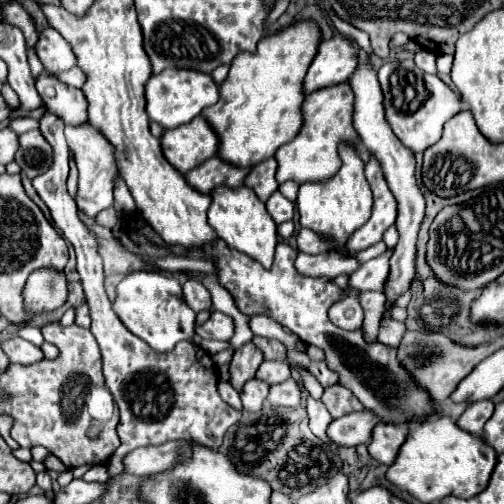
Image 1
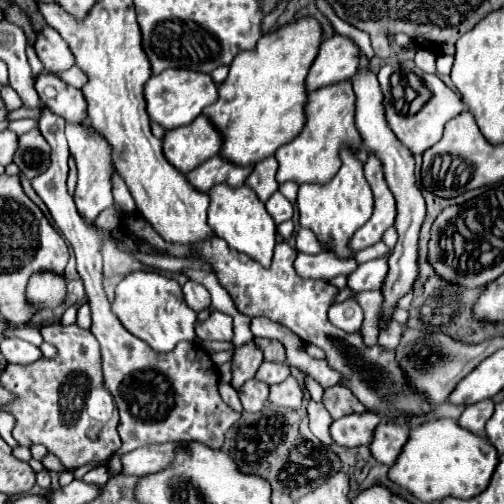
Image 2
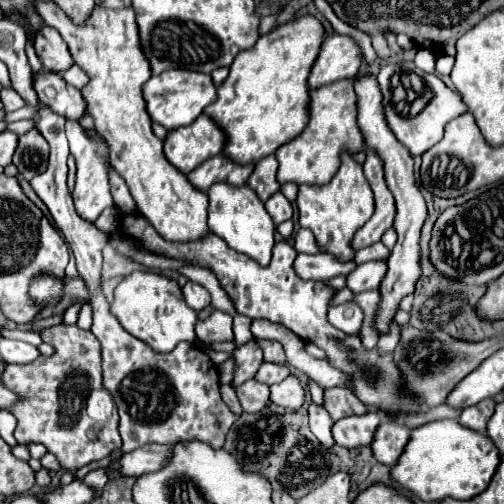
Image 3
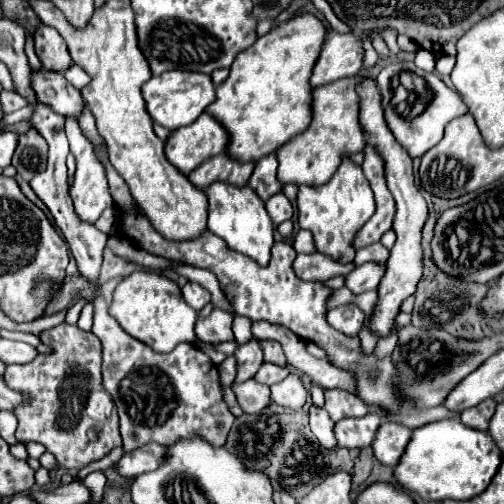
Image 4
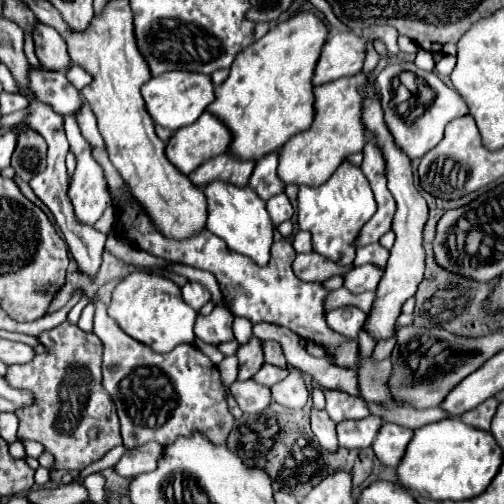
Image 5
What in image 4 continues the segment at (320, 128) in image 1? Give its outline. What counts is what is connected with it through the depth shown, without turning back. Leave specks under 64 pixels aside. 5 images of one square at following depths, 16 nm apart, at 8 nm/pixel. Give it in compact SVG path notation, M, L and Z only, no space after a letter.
M356 76L354 78L342 78L332 84L320 86L312 90L312 122L310 126L294 136L288 144L284 144L280 150L276 150L276 158L280 162L278 166L278 180L282 184L310 184L320 186L328 182L336 168L342 162L342 154L356 154L364 150L364 134L358 126L358 94L354 90Z

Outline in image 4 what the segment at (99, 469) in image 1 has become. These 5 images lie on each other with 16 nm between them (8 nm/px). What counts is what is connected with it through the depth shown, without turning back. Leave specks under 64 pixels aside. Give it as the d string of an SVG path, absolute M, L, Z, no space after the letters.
M102 470L90 473L83 479L83 482L92 492L92 501L100 501L103 498L107 479Z

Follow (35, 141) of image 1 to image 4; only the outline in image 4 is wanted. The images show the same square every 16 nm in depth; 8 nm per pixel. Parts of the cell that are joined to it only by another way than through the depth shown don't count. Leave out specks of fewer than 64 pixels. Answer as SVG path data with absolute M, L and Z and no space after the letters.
M28 130L18 138L18 148L12 158L18 176L22 176L24 180L32 180L32 176L44 172L46 160L48 160L48 144L36 130Z

